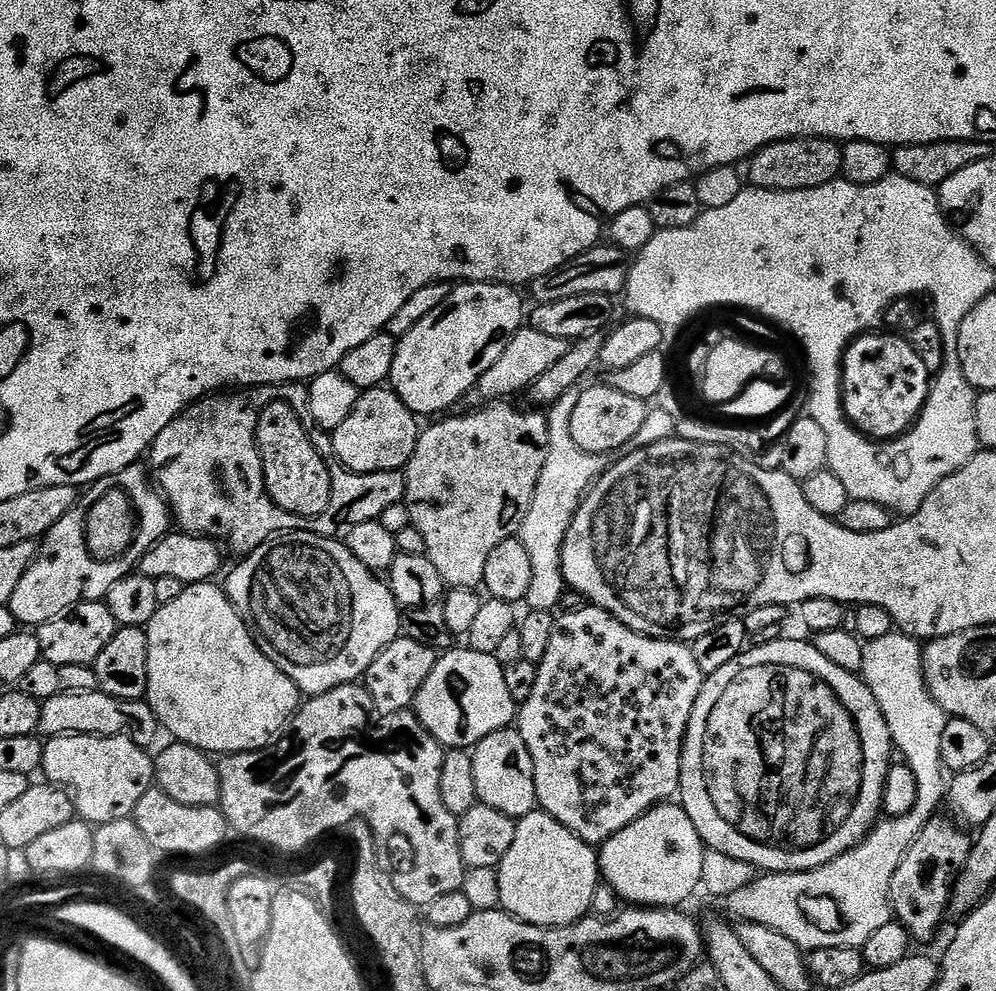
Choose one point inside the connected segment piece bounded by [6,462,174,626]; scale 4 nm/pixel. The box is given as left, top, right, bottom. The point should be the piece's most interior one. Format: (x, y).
(63, 573)

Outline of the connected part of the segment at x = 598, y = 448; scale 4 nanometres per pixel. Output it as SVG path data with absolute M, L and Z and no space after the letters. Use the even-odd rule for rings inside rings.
M611 386L588 388L581 396L577 395L575 401L570 414L570 438L590 454L616 454L627 449L648 417L649 405L645 401L630 398L630 394L622 394L622 390Z

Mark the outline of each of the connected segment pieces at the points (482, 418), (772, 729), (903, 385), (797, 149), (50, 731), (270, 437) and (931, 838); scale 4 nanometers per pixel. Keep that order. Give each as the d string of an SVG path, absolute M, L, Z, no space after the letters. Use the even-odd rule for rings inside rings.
M497 402L464 414L468 416L449 415L429 423L432 425L421 431L414 454L407 462L404 503L410 510L411 527L422 534L425 553L438 566L438 574L442 574L449 589L479 589L483 585L486 558L490 558L494 546L519 533L538 486L538 474L546 466L550 446L547 415L540 410L523 412L512 404L515 403Z
M783 638L768 645L749 647L738 658L726 662L722 670L705 679L688 723L688 732L684 736L678 800L690 822L694 822L694 830L698 830L705 849L718 854L730 854L730 858L738 858L738 862L750 862L750 866L764 874L808 872L811 868L820 868L846 854L872 831L882 812L884 783L893 760L894 745L888 723L863 679L857 673L842 670L842 666L834 666L834 662L818 654L818 650L807 639Z
M848 336L836 362L840 418L852 434L886 434L904 426L918 408L924 386L944 370L926 370L914 336Z
M799 136L796 140L779 140L759 148L747 161L746 180L753 188L793 192L826 186L832 180L841 179L842 147L835 140L823 140L820 136Z
M102 691L61 692L59 696L40 705L39 735L53 736L125 736L139 748L151 749L156 740L158 721L152 708L144 700L119 700Z
M276 401L261 409L256 423L256 447L263 464L264 488L274 504L300 517L325 512L333 490L328 463L310 442L307 427L288 401Z
M933 815L926 822L918 838L902 858L898 870L894 870L890 886L893 917L908 931L913 941L930 939L939 930L944 915L949 915L952 885L966 866L966 858L972 849L973 837L960 832L964 830L959 823L953 822L947 815L940 815Z

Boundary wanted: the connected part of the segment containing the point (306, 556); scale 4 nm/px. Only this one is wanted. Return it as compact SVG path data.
M289 532L267 540L258 550L243 557L228 576L228 601L252 630L256 645L300 687L305 697L326 694L343 684L355 684L390 642L401 635L401 607L387 583L371 572L339 539L315 536L309 532Z

